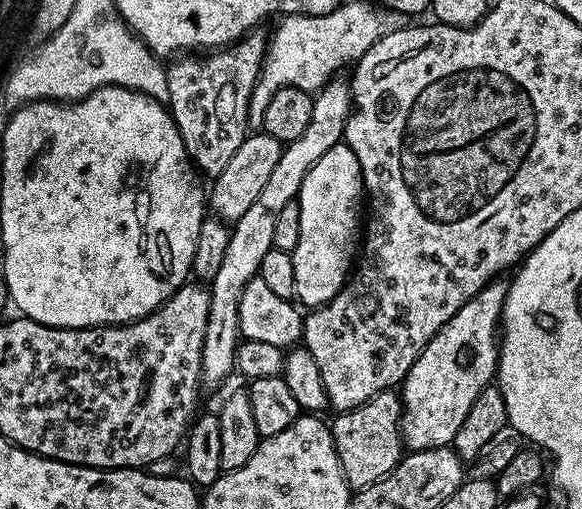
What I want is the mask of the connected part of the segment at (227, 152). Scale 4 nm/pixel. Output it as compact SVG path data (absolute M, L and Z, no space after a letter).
M255 29L247 31L237 43L232 43L228 47L214 49L209 53L190 53L187 54L190 55L187 59L175 58L171 62L175 63L166 67L170 116L180 129L180 137L184 141L184 149L191 163L203 176L217 177L224 173L228 161L232 161L236 149L240 149L240 145L246 139L250 127L250 98L262 72L262 62L266 59L267 42L267 32Z

